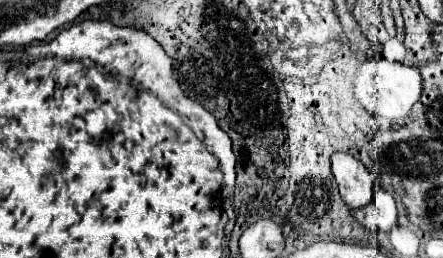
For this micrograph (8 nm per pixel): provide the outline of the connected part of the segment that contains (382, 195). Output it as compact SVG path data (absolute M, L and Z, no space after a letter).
M378 184L374 186L372 202L366 208L354 210L352 216L364 228L372 228L372 230L378 230L378 232L384 232L384 234L388 234L394 226L398 226L394 198L386 190L382 190Z

